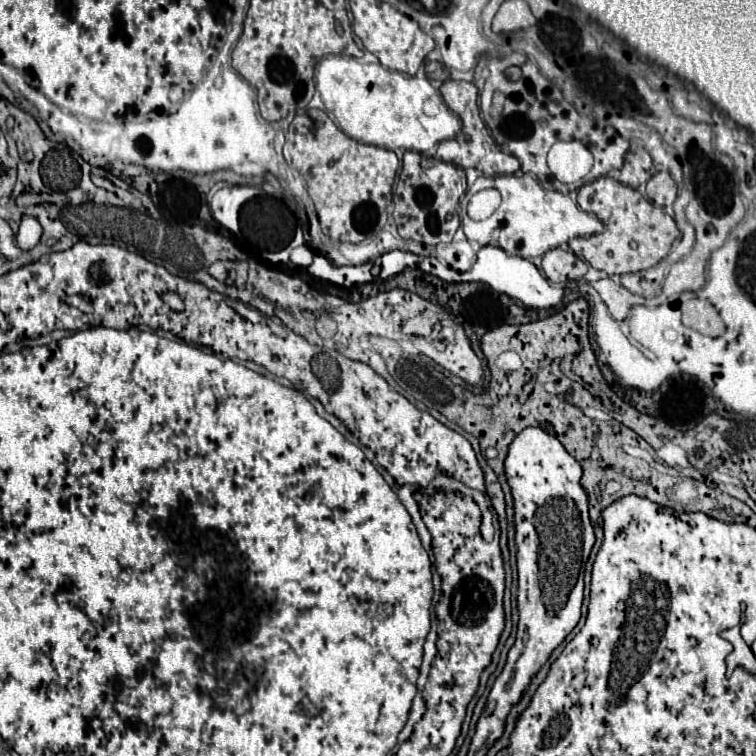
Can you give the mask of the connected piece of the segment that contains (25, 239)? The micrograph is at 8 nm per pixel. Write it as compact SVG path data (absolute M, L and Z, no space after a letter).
M23 216L19 232L17 232L17 244L21 250L31 250L33 246L37 246L39 238L41 238L41 224L33 218L33 216Z

